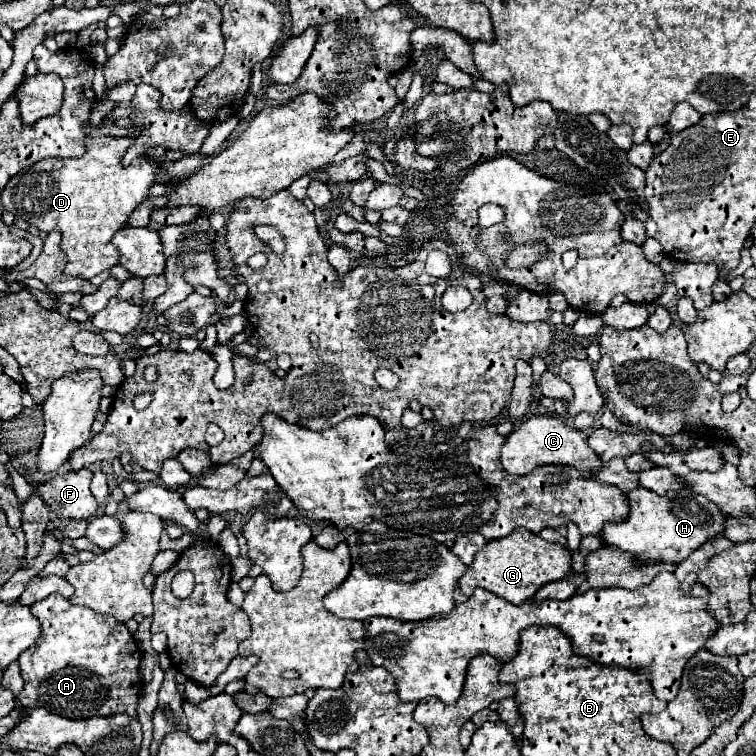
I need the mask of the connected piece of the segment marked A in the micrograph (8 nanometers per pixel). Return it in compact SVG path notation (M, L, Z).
M52 594L31 607L42 626L40 638L18 656L24 688L18 694L22 706L46 708L64 718L90 718L128 714L136 718L142 680L138 674L142 652L126 624L112 616L74 606Z

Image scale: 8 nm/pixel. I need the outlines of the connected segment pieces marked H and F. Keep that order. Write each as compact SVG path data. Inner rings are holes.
M636 488L630 490L626 494L628 498L628 518L626 522L608 522L604 524L604 530L600 534L604 546L610 548L618 548L622 552L628 552L636 558L636 562L682 562L692 550L696 550L700 544L704 544L708 538L722 534L724 530L724 520L722 520L722 512L718 510L718 506L712 506L712 502L708 502L704 496L696 496L690 490L676 490L676 492L668 492L664 496L646 490L646 488Z
M88 468L76 472L64 472L48 482L36 486L38 494L52 508L56 518L86 520L96 514L98 502L90 492L92 472Z

